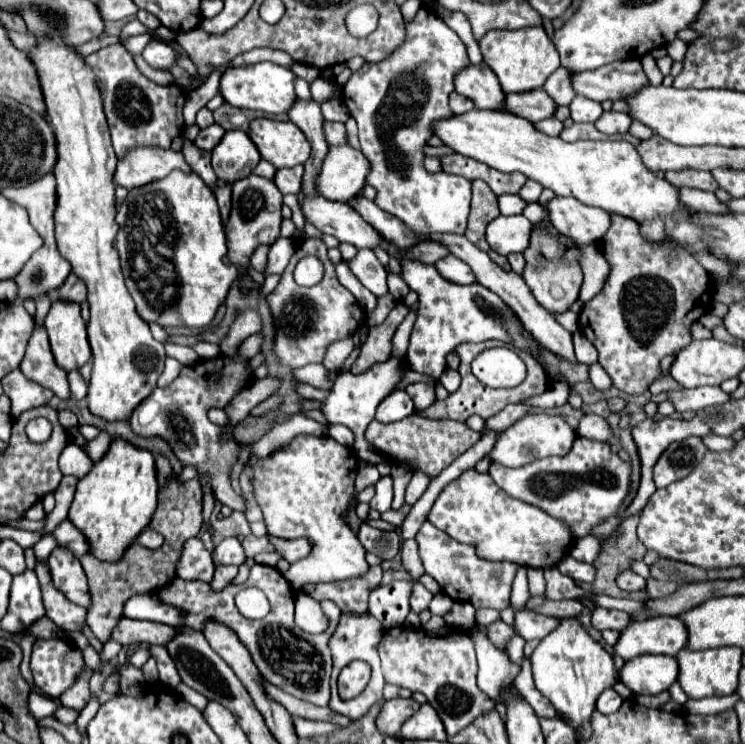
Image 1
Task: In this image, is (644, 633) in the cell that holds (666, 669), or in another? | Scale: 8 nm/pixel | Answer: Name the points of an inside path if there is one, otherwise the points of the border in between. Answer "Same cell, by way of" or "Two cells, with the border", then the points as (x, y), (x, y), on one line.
Two cells, with the border (625, 662), (629, 661), (630, 659), (633, 659), (634, 657), (637, 657), (638, 655), (645, 654), (669, 655), (676, 658)

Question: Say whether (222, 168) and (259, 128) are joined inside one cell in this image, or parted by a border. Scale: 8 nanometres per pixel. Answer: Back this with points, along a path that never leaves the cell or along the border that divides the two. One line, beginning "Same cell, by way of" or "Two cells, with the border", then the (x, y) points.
Two cells, with the border (248, 131), (248, 135), (250, 136), (250, 139), (252, 139), (252, 141), (256, 144), (256, 147), (258, 148), (258, 151), (260, 152), (262, 159)

